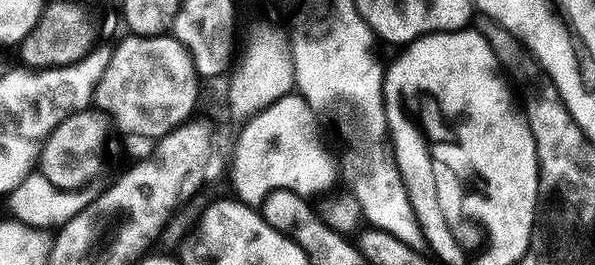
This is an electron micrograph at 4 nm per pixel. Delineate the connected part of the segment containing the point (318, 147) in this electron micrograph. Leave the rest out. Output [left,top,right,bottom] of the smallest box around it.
[232,92,338,208]

